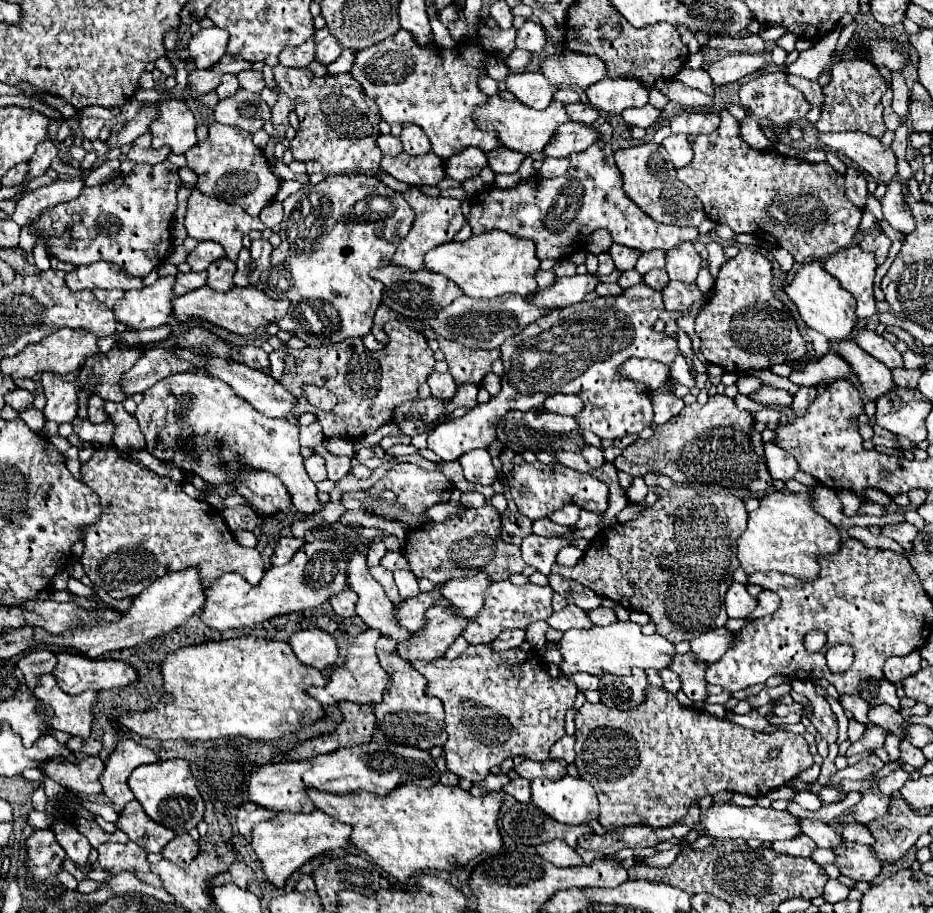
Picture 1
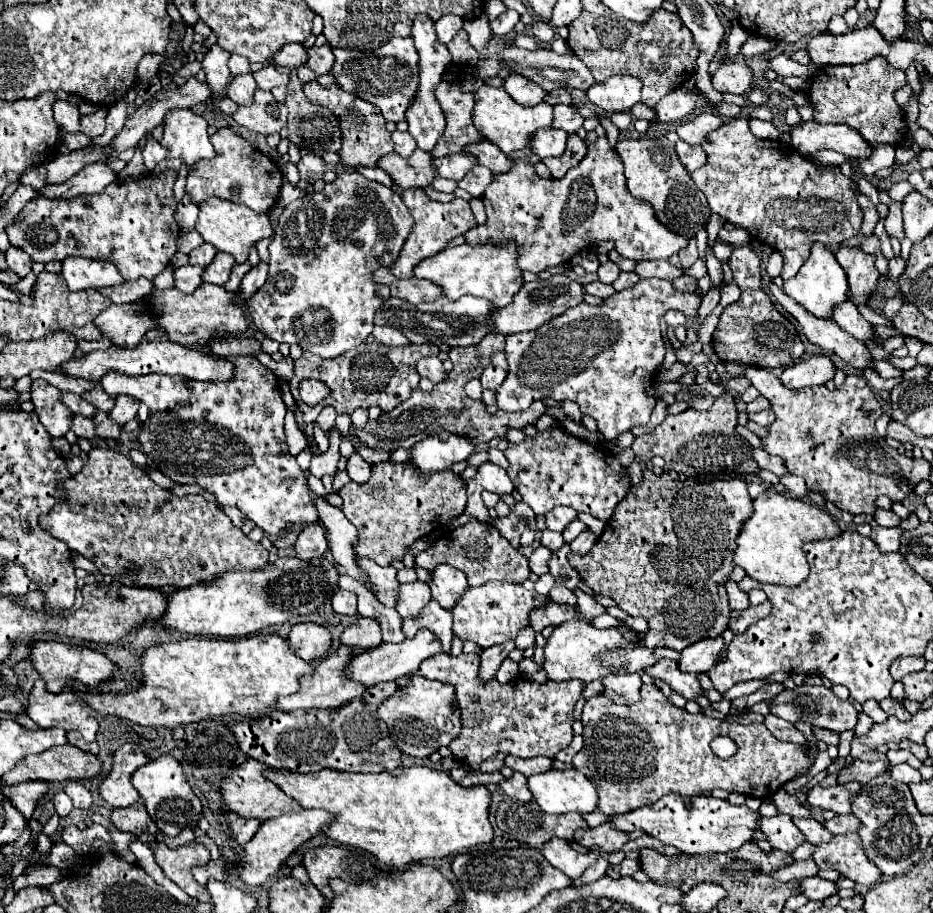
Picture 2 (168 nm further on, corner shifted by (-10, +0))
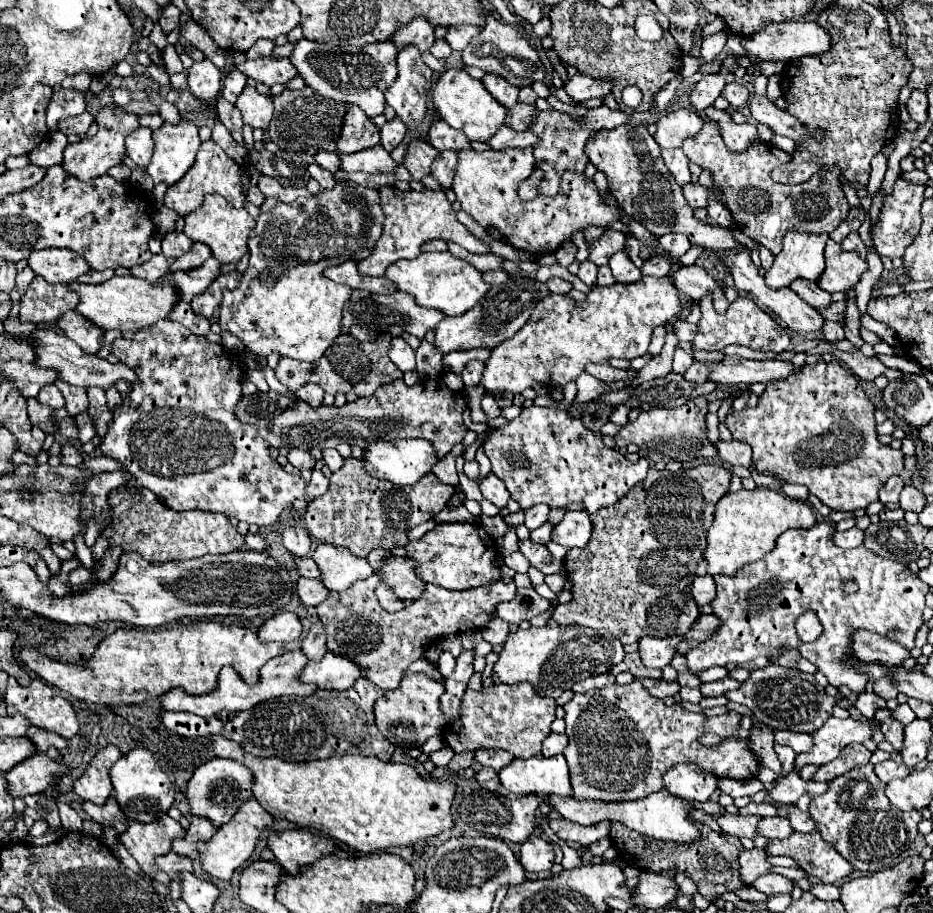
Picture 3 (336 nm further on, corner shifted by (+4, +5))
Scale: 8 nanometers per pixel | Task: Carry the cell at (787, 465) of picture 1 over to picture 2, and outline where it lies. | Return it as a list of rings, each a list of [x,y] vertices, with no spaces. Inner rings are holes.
[[[754,448],[754,460],[758,462],[758,466],[762,470],[768,470],[768,472],[774,472],[776,476],[786,476],[786,464],[782,464],[782,458],[778,456],[772,456],[760,448]]]

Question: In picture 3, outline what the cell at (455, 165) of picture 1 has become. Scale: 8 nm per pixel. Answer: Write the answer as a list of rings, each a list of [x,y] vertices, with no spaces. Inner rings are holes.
[[[424,139],[410,141],[402,165],[410,171],[414,181],[422,181],[430,173],[430,163],[436,159],[436,155],[438,151],[432,145],[428,145]]]

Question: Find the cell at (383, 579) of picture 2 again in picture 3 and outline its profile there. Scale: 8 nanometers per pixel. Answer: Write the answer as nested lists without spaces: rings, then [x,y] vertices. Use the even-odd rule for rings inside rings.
[[[320,543],[312,553],[314,563],[320,569],[321,582],[329,589],[342,591],[358,579],[366,579],[374,573],[368,559],[352,555],[344,547]]]

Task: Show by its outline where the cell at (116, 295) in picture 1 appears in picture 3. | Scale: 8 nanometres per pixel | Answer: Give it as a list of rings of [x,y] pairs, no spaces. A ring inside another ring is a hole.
[[[106,269],[106,271],[88,271],[80,277],[80,283],[104,283],[104,279],[110,279],[114,277],[114,271],[112,269]]]

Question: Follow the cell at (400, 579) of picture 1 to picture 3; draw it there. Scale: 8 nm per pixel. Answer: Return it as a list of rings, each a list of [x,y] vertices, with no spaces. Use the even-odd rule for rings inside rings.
[[[378,585],[376,587],[376,599],[378,599],[378,603],[380,603],[380,607],[382,609],[386,609],[386,611],[390,611],[390,613],[394,613],[394,611],[400,611],[402,607],[404,607],[404,603],[386,587],[386,585]]]

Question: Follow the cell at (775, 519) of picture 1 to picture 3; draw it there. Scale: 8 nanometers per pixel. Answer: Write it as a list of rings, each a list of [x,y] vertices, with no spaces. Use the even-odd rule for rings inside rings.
[[[752,489],[726,493],[714,511],[712,527],[706,535],[704,559],[708,563],[708,575],[734,575],[746,563],[762,559],[774,549],[774,541],[788,529],[808,529],[816,523],[814,509],[806,501],[790,499],[776,489]]]

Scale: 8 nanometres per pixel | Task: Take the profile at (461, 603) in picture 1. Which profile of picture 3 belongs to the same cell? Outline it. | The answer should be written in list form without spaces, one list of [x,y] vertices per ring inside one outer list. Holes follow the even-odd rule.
[[[388,557],[374,571],[380,575],[380,583],[388,585],[400,599],[418,599],[424,591],[424,581],[414,573],[416,563],[408,557]]]

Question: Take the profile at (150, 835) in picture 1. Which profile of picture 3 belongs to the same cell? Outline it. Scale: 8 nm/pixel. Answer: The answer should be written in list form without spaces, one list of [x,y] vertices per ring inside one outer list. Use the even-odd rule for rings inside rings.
[[[108,797],[104,805],[94,805],[94,803],[84,801],[82,807],[88,813],[88,817],[94,819],[96,823],[100,823],[102,827],[112,827],[118,833],[124,833],[126,827],[128,827],[126,817],[124,817],[124,813],[122,813],[122,809],[120,809],[120,805],[116,803],[114,797]]]

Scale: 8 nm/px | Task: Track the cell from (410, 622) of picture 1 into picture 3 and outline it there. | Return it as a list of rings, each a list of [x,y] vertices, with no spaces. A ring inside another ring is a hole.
[[[314,623],[308,631],[308,635],[302,641],[302,653],[310,661],[320,661],[326,653],[326,637],[324,637],[324,625]]]

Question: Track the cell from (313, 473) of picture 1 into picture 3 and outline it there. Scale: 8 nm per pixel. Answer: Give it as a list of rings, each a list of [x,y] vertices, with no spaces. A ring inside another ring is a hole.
[[[292,449],[292,451],[288,453],[288,463],[290,463],[290,465],[294,465],[296,469],[314,469],[316,459],[314,459],[308,451]]]

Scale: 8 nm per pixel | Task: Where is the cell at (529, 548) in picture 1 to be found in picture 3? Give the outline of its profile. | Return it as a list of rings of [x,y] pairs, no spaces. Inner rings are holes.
[[[516,551],[516,553],[508,555],[508,557],[504,557],[504,563],[506,563],[510,569],[514,569],[516,573],[526,573],[528,567],[530,567],[528,559],[526,559],[520,551]]]

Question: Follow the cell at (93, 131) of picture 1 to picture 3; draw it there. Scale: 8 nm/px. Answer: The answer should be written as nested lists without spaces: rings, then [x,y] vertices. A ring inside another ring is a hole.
[[[82,113],[82,115],[76,115],[76,117],[68,117],[68,119],[62,119],[58,121],[58,129],[64,133],[64,135],[86,135],[90,123],[94,121],[94,117],[90,113]]]

